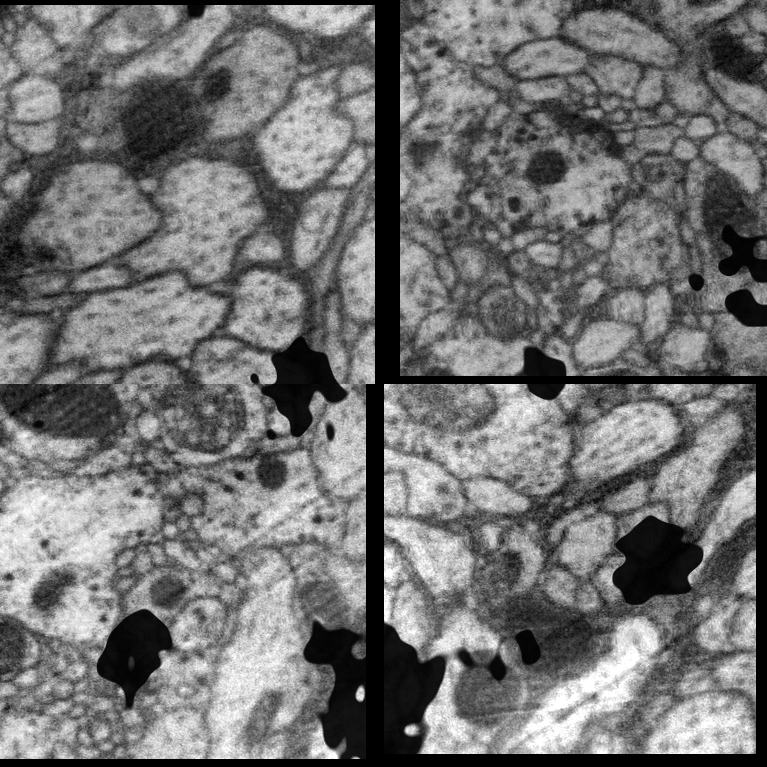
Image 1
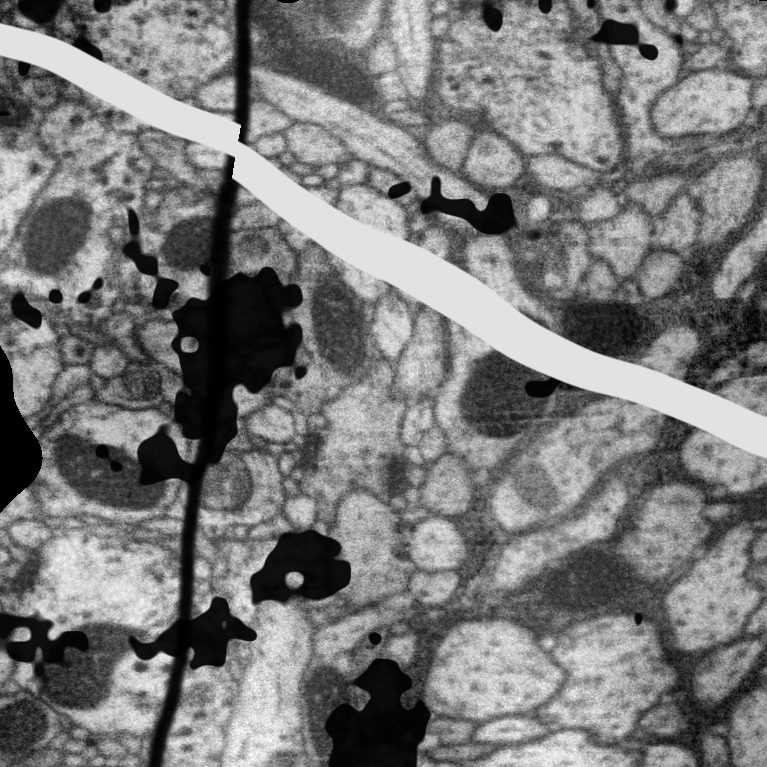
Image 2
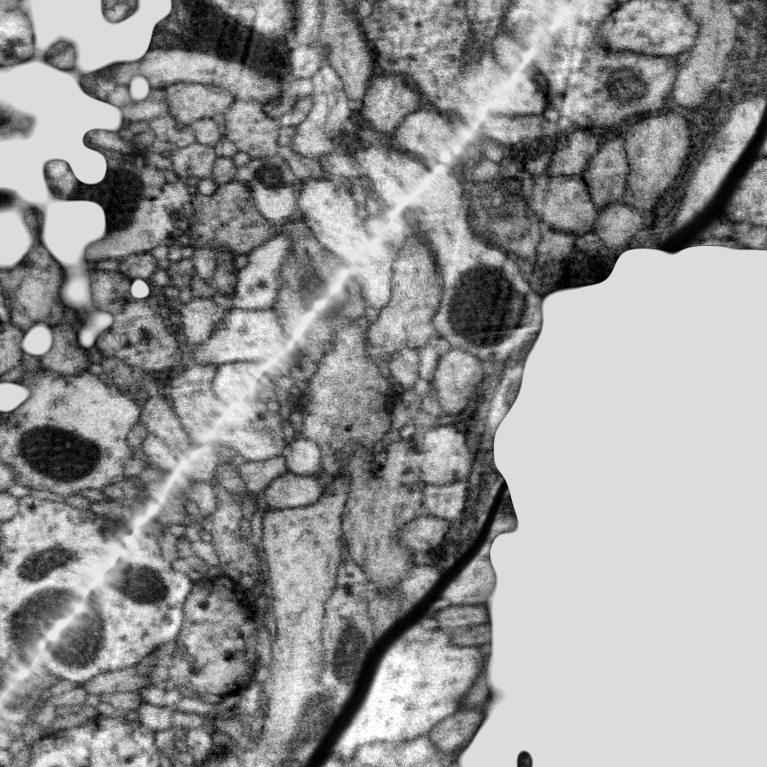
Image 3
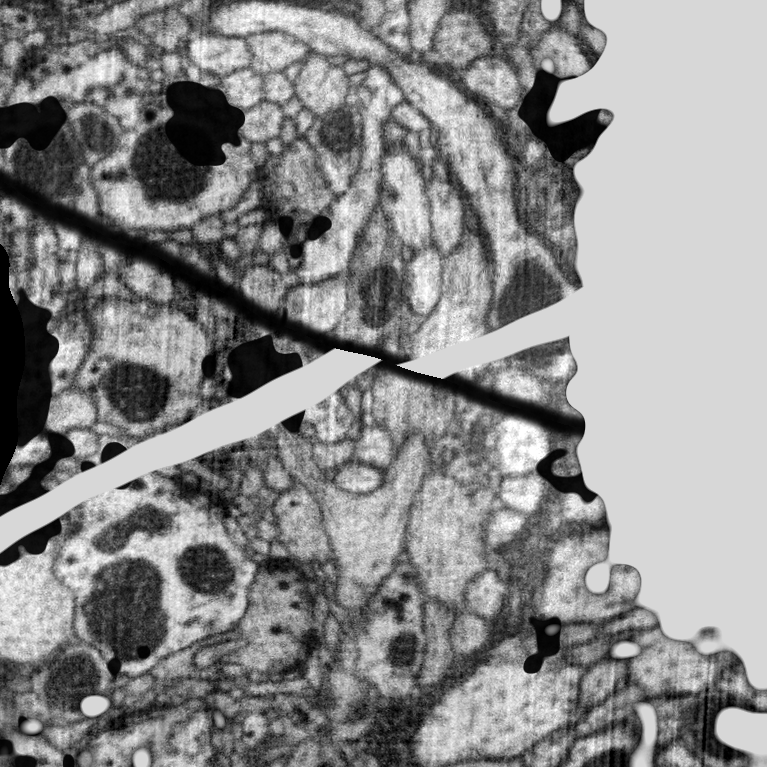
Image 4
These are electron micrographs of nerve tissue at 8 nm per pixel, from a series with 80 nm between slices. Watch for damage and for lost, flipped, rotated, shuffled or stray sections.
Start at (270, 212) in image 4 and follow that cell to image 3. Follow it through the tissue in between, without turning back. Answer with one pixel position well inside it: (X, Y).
(230, 219)

